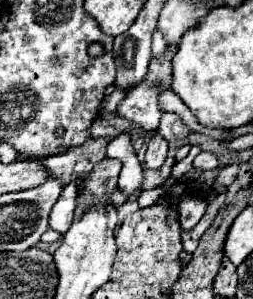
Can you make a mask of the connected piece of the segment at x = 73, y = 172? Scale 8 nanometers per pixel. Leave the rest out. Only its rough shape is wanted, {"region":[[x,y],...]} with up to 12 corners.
{"region":[[88,139],[42,167],[60,185],[84,179],[104,159],[106,139]]}

